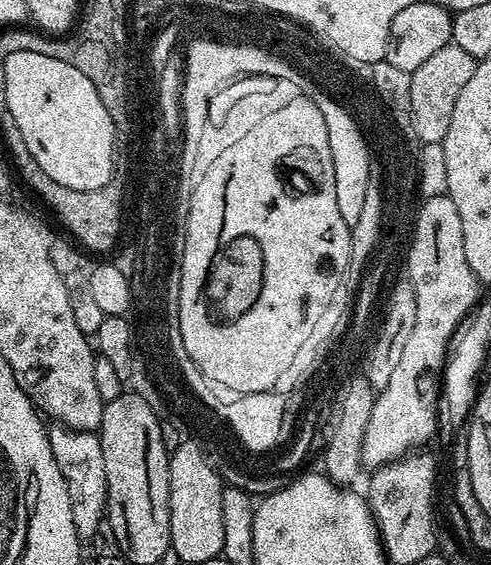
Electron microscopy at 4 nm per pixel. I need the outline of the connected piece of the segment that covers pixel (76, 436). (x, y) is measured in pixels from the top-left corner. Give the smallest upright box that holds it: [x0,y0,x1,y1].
[48,424,107,541]

